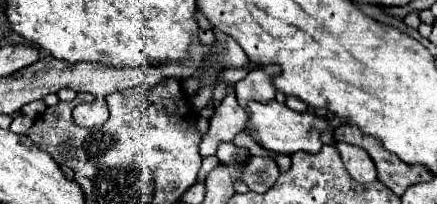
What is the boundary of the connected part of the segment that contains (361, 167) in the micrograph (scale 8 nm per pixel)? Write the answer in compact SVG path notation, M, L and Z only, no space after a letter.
M339 142L337 150L339 150L341 160L343 160L343 164L345 164L345 168L347 168L347 172L351 174L353 180L357 180L359 184L367 184L367 182L377 180L375 164L363 148Z

